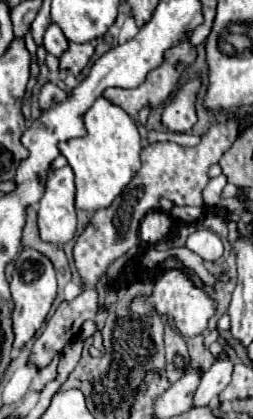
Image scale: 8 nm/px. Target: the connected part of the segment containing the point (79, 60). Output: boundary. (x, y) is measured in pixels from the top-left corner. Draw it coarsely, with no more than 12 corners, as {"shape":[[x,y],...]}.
{"shape":[[71,42],[59,58],[59,78],[77,76],[95,52],[91,42]]}

